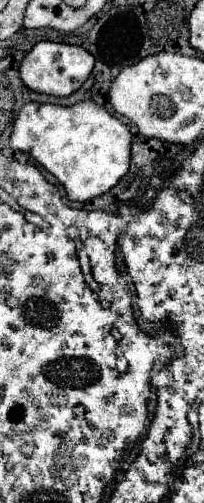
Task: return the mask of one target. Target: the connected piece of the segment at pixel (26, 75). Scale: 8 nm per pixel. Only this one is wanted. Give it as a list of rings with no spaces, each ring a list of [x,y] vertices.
[[[38,42],[22,60],[20,78],[28,88],[36,92],[62,98],[78,90],[90,76],[92,68],[94,68],[94,56],[82,46],[70,46],[70,44],[60,44],[60,42]]]

